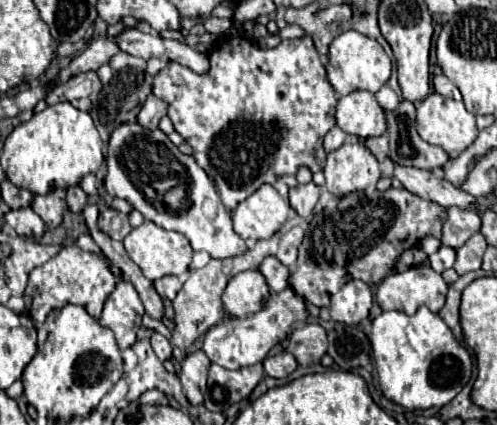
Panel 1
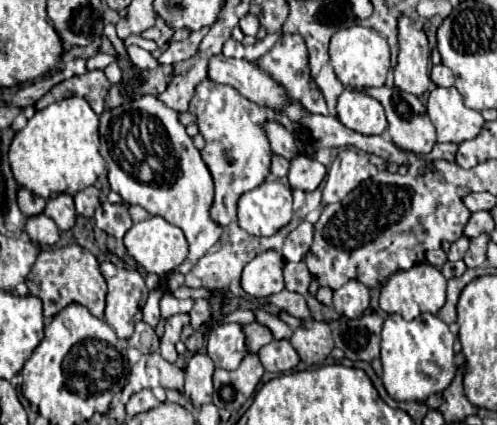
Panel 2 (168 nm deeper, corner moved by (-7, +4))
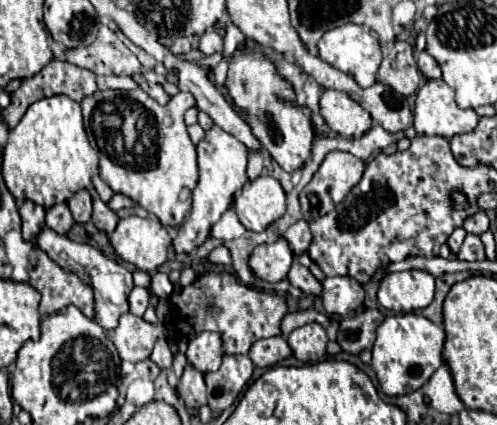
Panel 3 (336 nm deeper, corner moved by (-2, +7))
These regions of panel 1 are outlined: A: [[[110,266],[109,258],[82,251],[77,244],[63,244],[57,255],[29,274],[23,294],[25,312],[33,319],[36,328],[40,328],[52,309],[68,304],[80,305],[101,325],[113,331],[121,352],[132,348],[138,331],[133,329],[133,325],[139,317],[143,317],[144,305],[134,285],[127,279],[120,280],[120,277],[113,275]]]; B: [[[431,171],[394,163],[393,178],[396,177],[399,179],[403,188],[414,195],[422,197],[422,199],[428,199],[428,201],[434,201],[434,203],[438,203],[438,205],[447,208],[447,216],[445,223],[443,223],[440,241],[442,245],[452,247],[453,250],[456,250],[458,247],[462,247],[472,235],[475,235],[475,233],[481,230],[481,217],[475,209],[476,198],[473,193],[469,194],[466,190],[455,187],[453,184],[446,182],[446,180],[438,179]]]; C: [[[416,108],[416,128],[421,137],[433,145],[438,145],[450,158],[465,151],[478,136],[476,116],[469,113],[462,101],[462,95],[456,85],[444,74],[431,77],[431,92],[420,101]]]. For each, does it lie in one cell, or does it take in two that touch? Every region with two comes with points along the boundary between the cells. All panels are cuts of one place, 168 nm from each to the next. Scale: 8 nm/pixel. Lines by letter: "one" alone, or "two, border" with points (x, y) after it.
A: two, border (120, 280), (104, 300), (98, 318)
B: two, border (447, 208), (449, 206), (474, 208)
C: two, border (431, 91), (433, 90), (444, 96), (461, 101)

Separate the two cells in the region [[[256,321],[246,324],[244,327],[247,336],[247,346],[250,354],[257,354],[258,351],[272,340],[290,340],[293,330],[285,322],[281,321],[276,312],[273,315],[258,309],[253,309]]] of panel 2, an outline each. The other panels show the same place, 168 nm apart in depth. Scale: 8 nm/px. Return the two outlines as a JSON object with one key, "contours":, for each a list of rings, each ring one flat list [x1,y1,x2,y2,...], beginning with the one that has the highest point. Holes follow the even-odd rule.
{"contours":[[[257,307,253,309,256,317,256,321,260,325,270,329,272,332,273,340,290,340,293,334,293,330,285,322,281,321,277,316,276,312,273,315,258,309]],[[258,322,246,324,244,330,247,336,247,346,250,354,257,354,264,345,271,343,273,340,270,329,264,327,264,325,260,325]]]}

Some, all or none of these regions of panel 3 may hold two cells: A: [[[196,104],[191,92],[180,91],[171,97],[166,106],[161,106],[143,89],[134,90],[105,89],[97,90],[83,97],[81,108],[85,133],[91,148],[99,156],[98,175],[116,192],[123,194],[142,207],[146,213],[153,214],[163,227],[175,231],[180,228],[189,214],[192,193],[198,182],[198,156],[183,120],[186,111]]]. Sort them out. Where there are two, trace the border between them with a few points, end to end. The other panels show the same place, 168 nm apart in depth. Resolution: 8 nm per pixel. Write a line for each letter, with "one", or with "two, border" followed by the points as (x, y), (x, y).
A: one

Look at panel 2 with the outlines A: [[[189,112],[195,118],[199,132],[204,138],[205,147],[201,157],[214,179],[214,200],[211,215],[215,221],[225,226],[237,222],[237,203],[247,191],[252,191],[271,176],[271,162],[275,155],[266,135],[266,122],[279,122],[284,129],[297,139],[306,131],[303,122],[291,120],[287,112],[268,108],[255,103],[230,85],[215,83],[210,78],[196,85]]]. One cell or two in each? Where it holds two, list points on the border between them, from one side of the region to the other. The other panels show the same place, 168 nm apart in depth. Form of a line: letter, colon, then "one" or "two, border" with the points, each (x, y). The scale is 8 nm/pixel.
A: one

